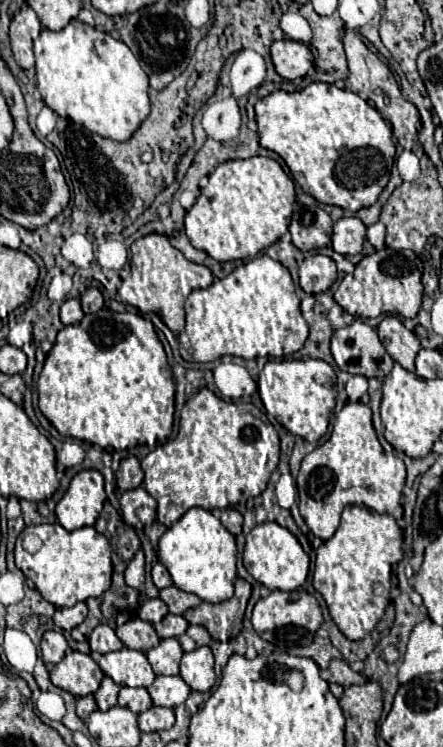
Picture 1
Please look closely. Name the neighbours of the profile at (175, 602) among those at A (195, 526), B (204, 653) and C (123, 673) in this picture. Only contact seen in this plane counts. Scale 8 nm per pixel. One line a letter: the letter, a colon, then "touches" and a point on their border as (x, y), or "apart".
A: touches (188, 592)
B: apart
C: apart

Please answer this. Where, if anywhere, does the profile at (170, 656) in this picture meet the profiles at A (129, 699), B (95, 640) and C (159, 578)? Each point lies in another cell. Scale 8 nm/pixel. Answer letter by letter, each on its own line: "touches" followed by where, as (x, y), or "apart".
A: apart
B: apart
C: apart

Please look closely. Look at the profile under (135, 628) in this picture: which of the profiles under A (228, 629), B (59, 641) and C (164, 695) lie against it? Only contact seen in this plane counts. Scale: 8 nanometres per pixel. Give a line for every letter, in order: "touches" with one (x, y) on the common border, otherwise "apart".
A: apart
B: apart
C: apart

